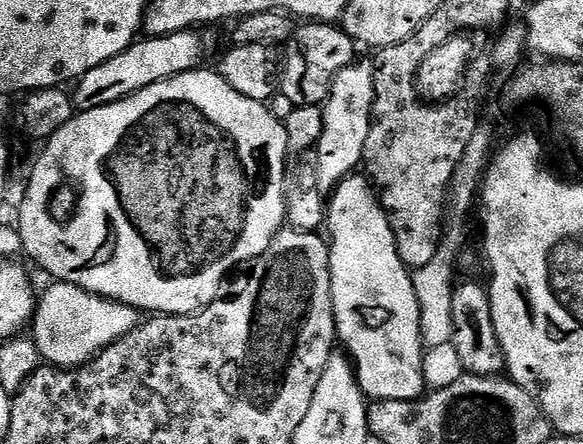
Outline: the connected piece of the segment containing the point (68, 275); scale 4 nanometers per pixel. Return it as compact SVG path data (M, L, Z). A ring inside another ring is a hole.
M206 66L171 76L168 80L162 80L153 86L145 86L145 90L134 92L124 100L100 108L76 111L72 119L42 145L43 153L40 154L39 161L31 172L31 181L27 184L27 193L23 196L23 205L19 208L17 221L23 239L23 252L31 255L49 275L55 276L51 278L65 284L78 284L85 291L92 292L94 296L116 300L119 304L128 304L130 308L137 308L143 314L189 316L192 312L207 307L209 303L207 295L218 290L219 279L230 268L235 268L246 260L254 261L262 257L270 249L276 232L284 227L287 214L285 181L289 176L287 142L289 146L286 123L276 117L264 101L245 98L245 94L237 94L237 90L233 90L233 86L229 86L229 82L225 82L225 78L219 75L218 71L211 69L210 72ZM66 180L75 184L79 193L75 196L75 212L69 213L67 220L58 220L51 213L51 199Z

